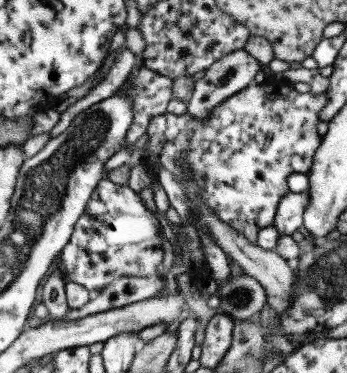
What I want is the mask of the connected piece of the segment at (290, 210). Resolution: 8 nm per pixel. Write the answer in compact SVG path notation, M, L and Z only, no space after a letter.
M288 192L278 203L274 227L280 236L291 236L303 225L303 212L310 201L309 194Z

